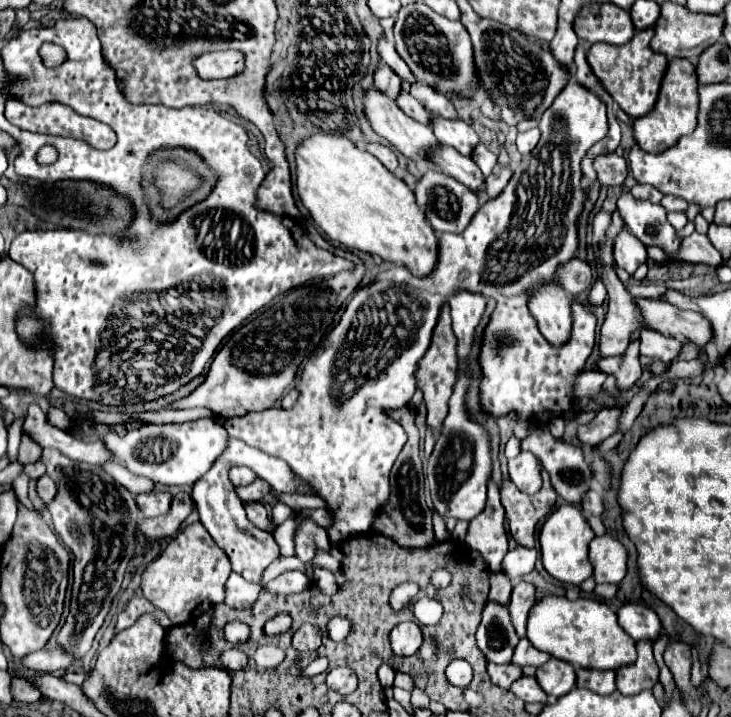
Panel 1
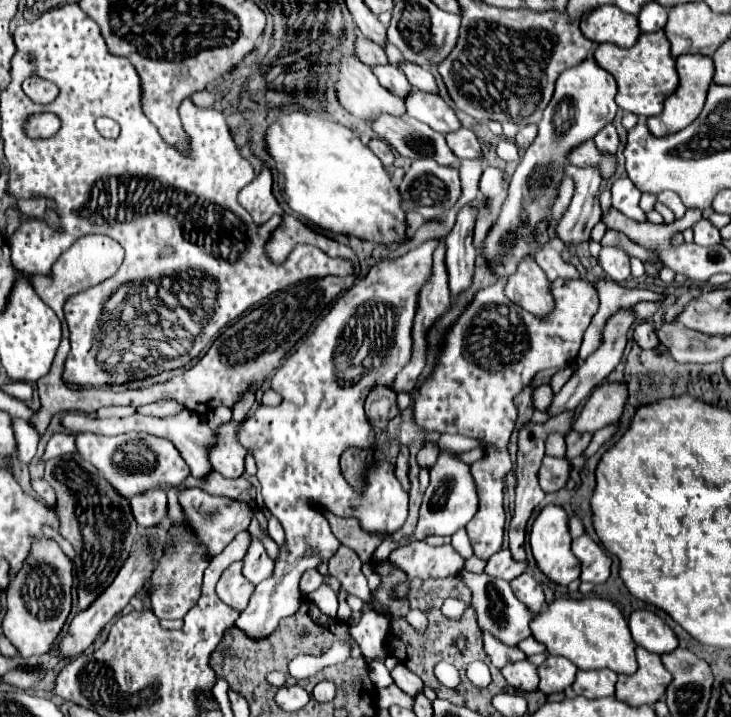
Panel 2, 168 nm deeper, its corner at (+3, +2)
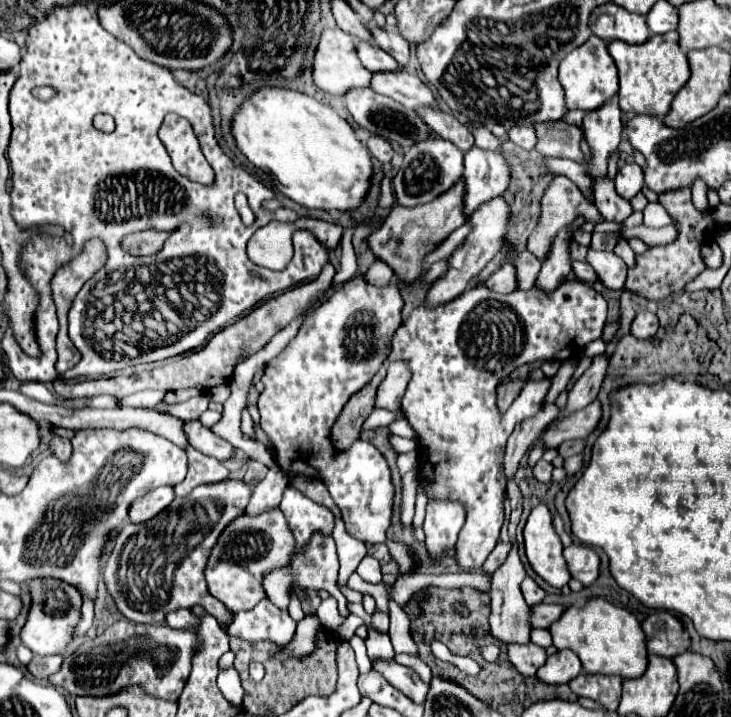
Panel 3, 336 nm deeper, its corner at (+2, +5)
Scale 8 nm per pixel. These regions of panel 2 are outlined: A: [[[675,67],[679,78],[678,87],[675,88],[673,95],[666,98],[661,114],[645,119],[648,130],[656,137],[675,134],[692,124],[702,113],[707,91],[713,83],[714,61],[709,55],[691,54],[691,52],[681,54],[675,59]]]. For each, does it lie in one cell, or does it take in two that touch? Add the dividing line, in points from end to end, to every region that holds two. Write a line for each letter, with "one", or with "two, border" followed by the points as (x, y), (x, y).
A: one

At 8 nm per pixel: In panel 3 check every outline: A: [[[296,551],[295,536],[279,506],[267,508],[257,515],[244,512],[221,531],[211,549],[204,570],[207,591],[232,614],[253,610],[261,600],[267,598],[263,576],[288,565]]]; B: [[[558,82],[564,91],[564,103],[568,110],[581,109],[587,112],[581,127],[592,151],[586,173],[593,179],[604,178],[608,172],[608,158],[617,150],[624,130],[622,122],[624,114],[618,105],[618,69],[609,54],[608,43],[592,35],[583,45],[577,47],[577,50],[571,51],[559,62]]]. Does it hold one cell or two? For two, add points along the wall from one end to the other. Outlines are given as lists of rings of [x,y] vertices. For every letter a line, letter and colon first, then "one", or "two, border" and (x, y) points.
A: one
B: two, border (617, 94), (596, 109), (587, 112)

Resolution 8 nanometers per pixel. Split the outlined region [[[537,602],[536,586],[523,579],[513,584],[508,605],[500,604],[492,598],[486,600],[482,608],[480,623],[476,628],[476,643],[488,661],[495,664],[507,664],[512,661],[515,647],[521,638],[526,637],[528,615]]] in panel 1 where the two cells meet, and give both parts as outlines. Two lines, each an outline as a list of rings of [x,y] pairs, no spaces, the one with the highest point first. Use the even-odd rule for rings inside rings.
[[[520,579],[513,584],[512,592],[508,602],[509,613],[513,621],[513,627],[517,631],[519,638],[526,637],[526,624],[528,615],[538,602],[536,586]]]
[[[492,598],[486,600],[482,608],[481,620],[476,628],[476,643],[488,661],[507,664],[520,642],[513,627],[508,605],[500,604]]]

